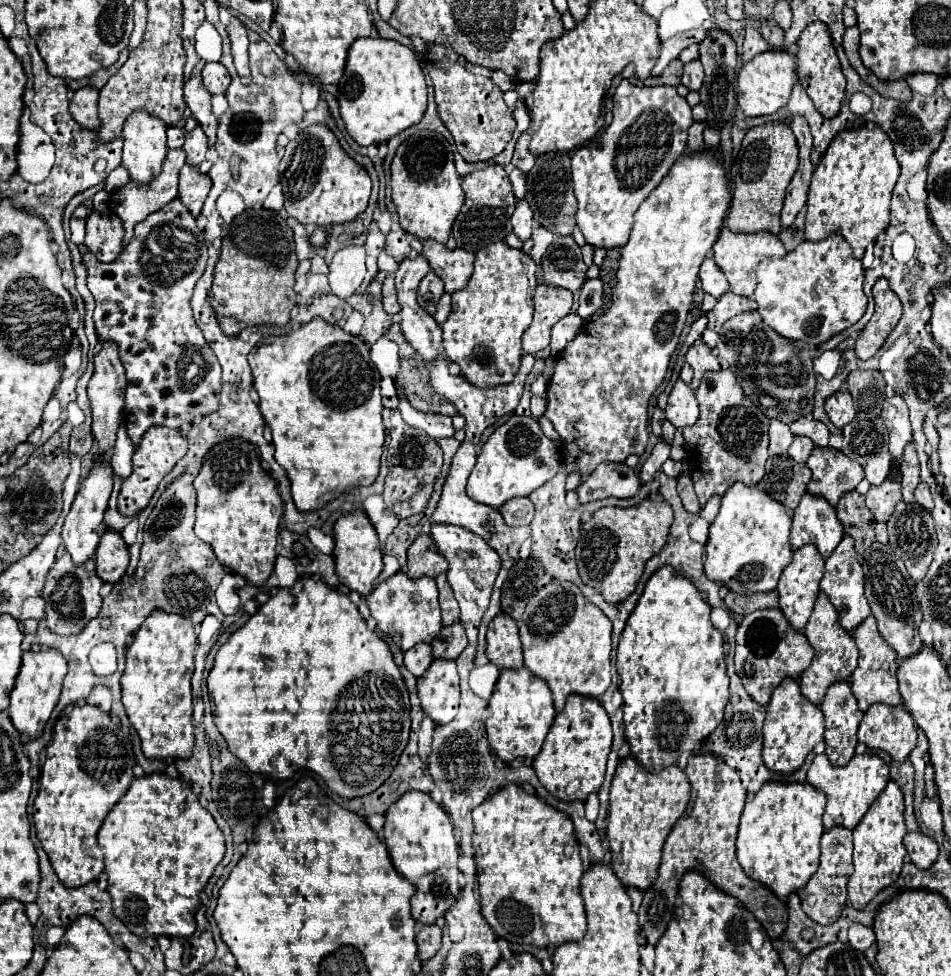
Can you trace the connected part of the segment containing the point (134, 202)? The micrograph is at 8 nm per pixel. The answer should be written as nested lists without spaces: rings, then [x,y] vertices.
[[[170,150],[168,156],[166,156],[166,162],[164,162],[164,168],[162,168],[160,176],[154,178],[148,186],[136,186],[134,182],[128,182],[124,188],[120,188],[120,190],[116,190],[116,192],[112,194],[112,208],[114,208],[114,212],[122,218],[124,230],[126,230],[126,234],[124,234],[124,244],[132,238],[132,230],[134,230],[134,226],[136,226],[138,222],[144,220],[148,214],[160,210],[166,202],[170,202],[170,200],[174,200],[174,198],[178,196],[178,174],[180,174],[180,168],[182,168],[184,164],[186,164],[186,154],[184,154],[184,150]]]

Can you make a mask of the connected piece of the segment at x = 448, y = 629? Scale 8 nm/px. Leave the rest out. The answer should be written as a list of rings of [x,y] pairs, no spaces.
[[[460,622],[444,626],[432,642],[434,658],[456,660],[464,648],[466,648],[466,630],[462,628]]]

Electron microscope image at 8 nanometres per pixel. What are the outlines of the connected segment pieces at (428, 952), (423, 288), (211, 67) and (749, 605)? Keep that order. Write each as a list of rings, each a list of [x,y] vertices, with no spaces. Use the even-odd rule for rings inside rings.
[[[424,924],[416,934],[418,958],[420,960],[432,958],[440,950],[440,938],[442,938],[442,930],[438,924]]]
[[[430,270],[422,280],[420,280],[420,286],[418,286],[418,292],[416,292],[416,300],[420,304],[420,308],[424,308],[428,314],[436,314],[438,310],[438,300],[444,292],[444,284],[442,280]]]
[[[206,64],[202,70],[202,78],[210,94],[224,94],[230,86],[230,74],[222,64]]]
[[[728,592],[724,596],[724,602],[730,612],[738,616],[746,616],[760,608],[774,608],[778,606],[778,592],[766,592],[766,594],[754,594],[754,596],[738,596],[738,592]]]

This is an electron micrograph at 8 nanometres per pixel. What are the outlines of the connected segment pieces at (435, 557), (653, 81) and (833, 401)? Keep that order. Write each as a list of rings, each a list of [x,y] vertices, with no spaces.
[[[418,534],[418,538],[408,548],[406,574],[410,578],[436,578],[440,572],[446,572],[446,568],[446,558],[442,558],[438,548],[434,548],[434,540],[430,540],[430,534]]]
[[[672,60],[662,76],[650,76],[644,80],[646,86],[656,86],[656,84],[666,84],[666,86],[678,86],[680,84],[680,76],[682,76],[682,62],[680,60]]]
[[[846,388],[834,392],[834,394],[826,400],[824,408],[826,408],[826,414],[828,414],[830,422],[832,422],[834,426],[838,426],[838,428],[846,426],[846,424],[854,418],[854,414],[856,414],[854,404],[852,404],[852,396],[850,396],[850,392],[848,392]]]

